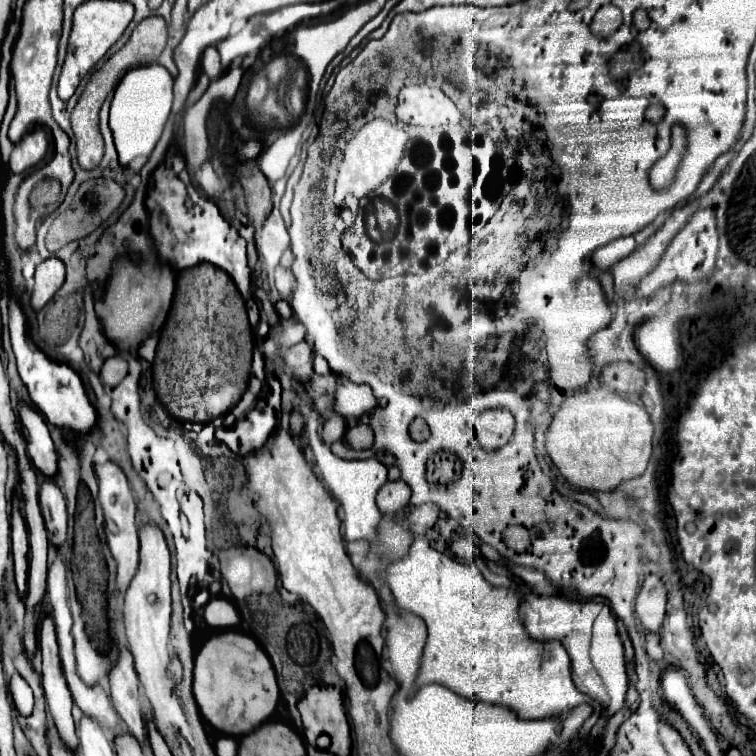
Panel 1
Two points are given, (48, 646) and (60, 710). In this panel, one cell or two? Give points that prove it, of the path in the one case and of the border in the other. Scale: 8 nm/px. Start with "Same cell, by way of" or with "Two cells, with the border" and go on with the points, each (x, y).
Same cell, by way of (50, 678)

